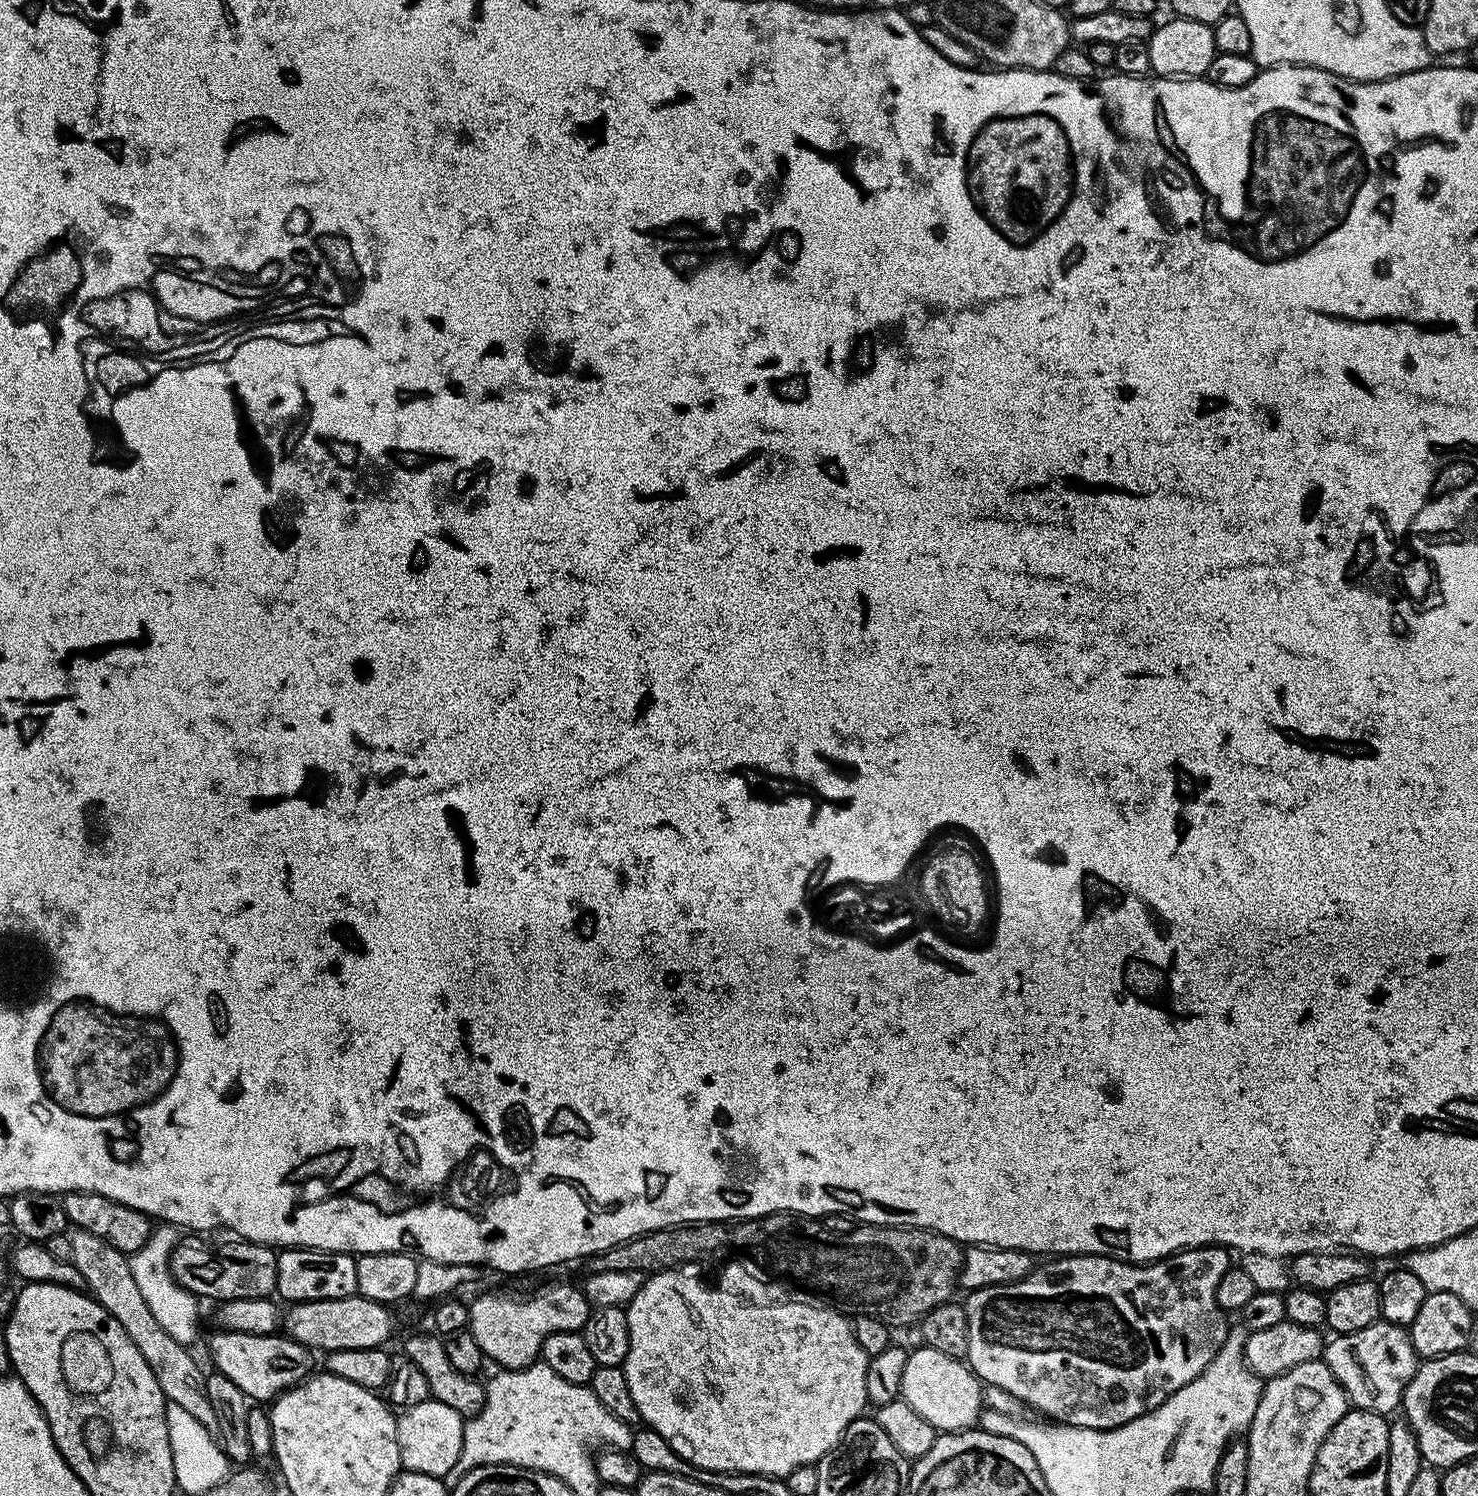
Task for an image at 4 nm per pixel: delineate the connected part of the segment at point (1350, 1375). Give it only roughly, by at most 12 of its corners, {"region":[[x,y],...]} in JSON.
{"region":[[1385,1320],[1336,1334],[1324,1365],[1367,1412],[1401,1407],[1418,1357]]}

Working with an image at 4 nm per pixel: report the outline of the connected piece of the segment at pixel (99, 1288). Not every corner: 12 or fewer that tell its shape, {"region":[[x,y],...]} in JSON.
{"region":[[71,1234],[72,1264],[129,1334],[165,1399],[218,1421],[208,1376],[155,1321],[127,1253]]}

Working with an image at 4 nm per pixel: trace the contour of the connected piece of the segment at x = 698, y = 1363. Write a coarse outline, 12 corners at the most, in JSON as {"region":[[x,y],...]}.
{"region":[[657,1272],[628,1301],[640,1419],[785,1478],[868,1404],[835,1306]]}

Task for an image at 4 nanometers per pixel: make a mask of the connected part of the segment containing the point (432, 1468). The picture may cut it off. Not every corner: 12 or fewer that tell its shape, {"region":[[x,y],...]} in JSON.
{"region":[[431,1398],[399,1413],[401,1465],[447,1477],[465,1417]]}

